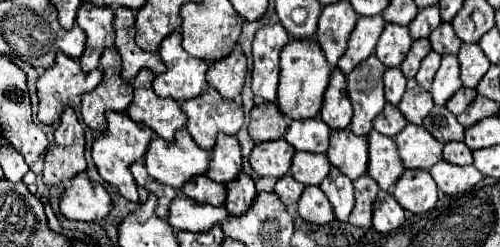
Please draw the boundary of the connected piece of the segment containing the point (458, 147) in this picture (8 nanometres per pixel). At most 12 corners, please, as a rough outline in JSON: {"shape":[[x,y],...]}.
{"shape":[[465,142],[443,146],[443,160],[455,166],[471,164]]}

